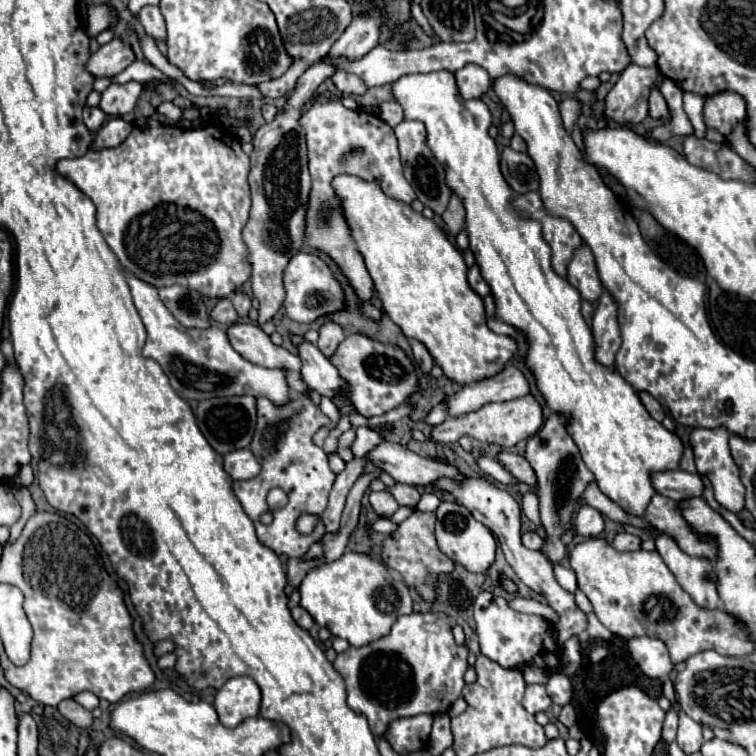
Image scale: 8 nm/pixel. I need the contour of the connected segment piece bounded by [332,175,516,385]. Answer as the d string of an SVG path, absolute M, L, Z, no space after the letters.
M338 175L332 179L332 187L342 203L342 215L348 223L352 239L364 257L374 291L382 301L388 317L404 331L404 335L422 341L442 371L452 381L462 385L500 373L500 369L504 369L504 365L514 357L516 341L488 329L484 303L480 297L476 297L476 293L472 293L466 281L468 269L462 253L446 239L444 231L432 219L426 219L422 213L414 211L410 205L384 195L378 179L364 181L356 175Z

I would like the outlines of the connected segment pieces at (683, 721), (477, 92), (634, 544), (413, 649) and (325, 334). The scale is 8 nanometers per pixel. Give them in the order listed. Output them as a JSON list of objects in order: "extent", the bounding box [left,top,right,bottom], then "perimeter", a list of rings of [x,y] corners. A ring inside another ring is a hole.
[{"extent":[676,711,704,755],"perimeter":[[[684,711],[678,713],[678,737],[676,737],[676,743],[680,745],[680,749],[686,753],[686,755],[692,755],[692,753],[698,753],[704,739],[702,739],[702,727],[692,721]]]},{"extent":[454,63,490,97],"perimeter":[[[468,63],[454,73],[462,97],[482,97],[490,89],[490,75],[480,65]]]},{"extent":[612,533,642,551],"perimeter":[[[618,533],[616,539],[612,541],[614,549],[620,549],[620,551],[640,551],[640,543],[642,539],[630,533]]]},{"extent":[334,611,468,737],"perimeter":[[[424,611],[400,617],[392,631],[364,647],[348,647],[334,659],[334,669],[346,681],[348,705],[364,715],[370,731],[380,737],[386,727],[402,717],[420,713],[446,713],[462,693],[462,677],[468,667],[468,647],[458,647],[452,637],[450,619],[444,613]]]},{"extent":[318,323,344,357],"perimeter":[[[326,323],[322,325],[320,329],[320,339],[318,339],[318,349],[326,355],[326,357],[332,357],[338,349],[338,345],[344,341],[344,331],[340,325],[336,323]]]}]

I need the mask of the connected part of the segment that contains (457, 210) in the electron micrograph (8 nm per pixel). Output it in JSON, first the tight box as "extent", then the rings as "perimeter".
{"extent":[442,195,464,235],"perimeter":[[[452,195],[448,209],[442,213],[442,219],[452,235],[458,235],[464,229],[464,207],[460,205],[460,199]]]}

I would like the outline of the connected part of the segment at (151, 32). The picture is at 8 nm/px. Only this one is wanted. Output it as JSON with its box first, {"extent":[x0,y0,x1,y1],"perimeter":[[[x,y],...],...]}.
{"extent":[138,5,166,43],"perimeter":[[[152,5],[142,7],[138,13],[138,19],[148,37],[152,37],[156,43],[166,41],[166,25],[164,25],[164,17],[158,7],[152,7]]]}

